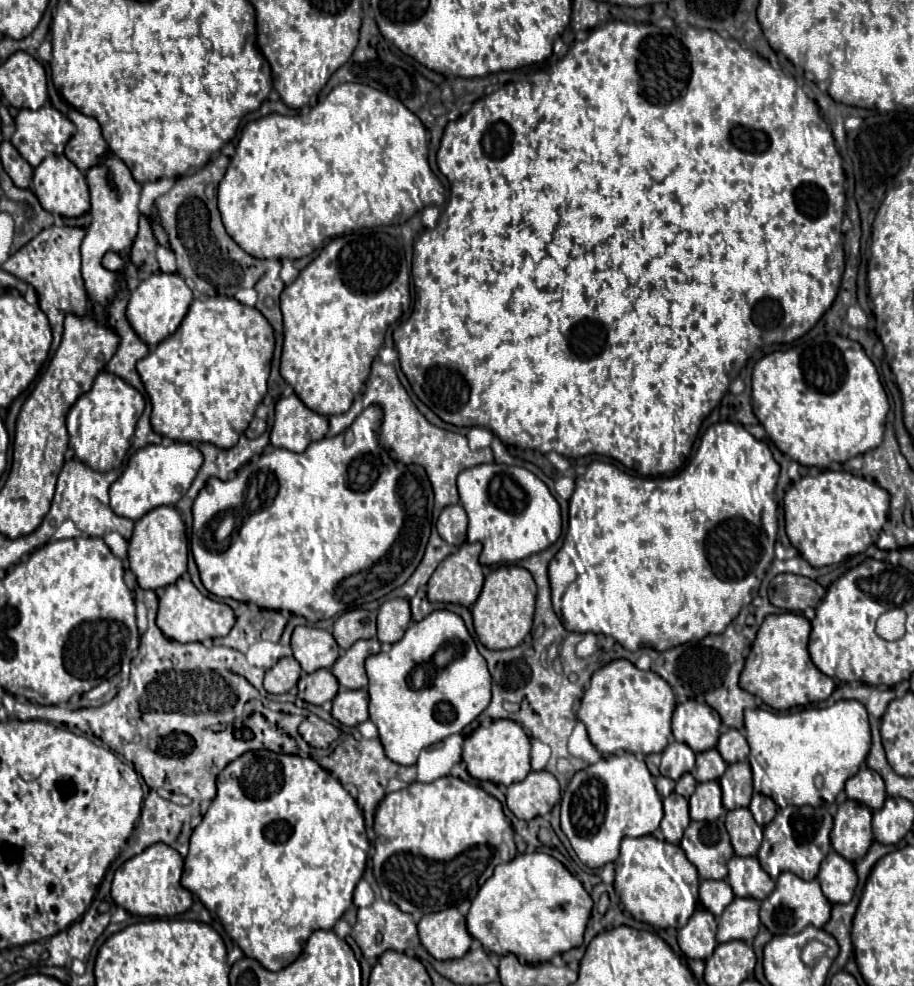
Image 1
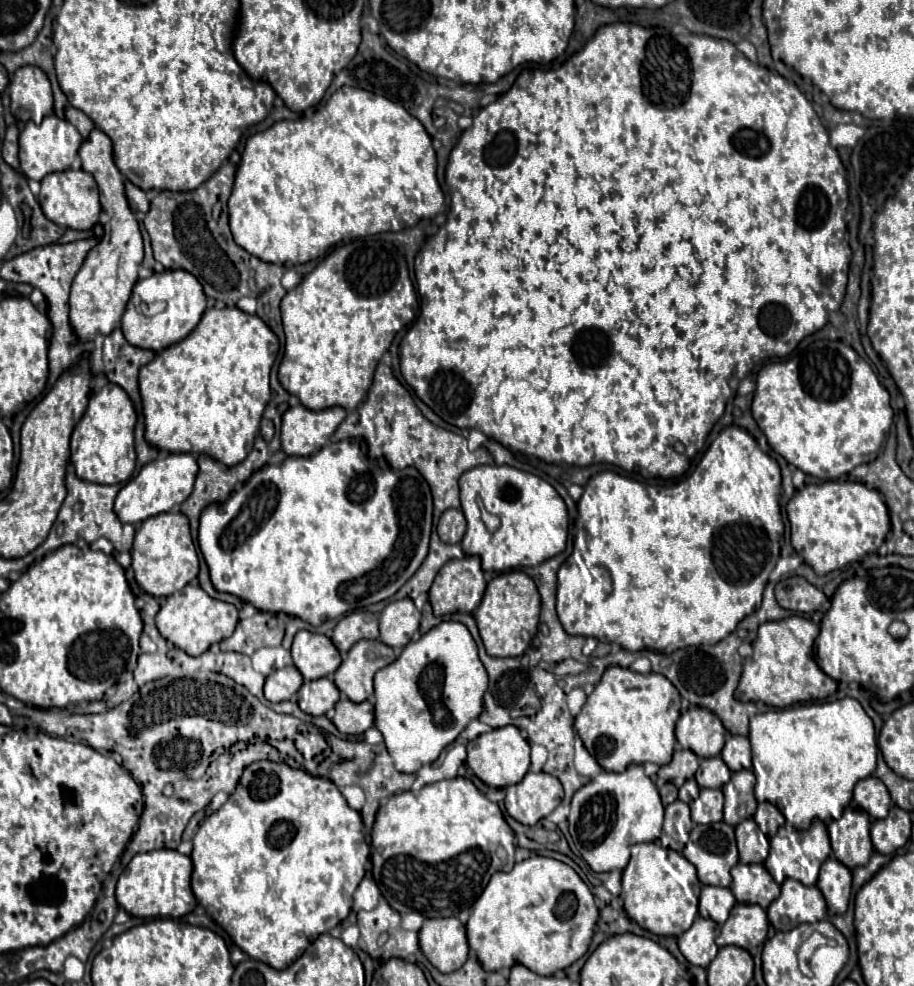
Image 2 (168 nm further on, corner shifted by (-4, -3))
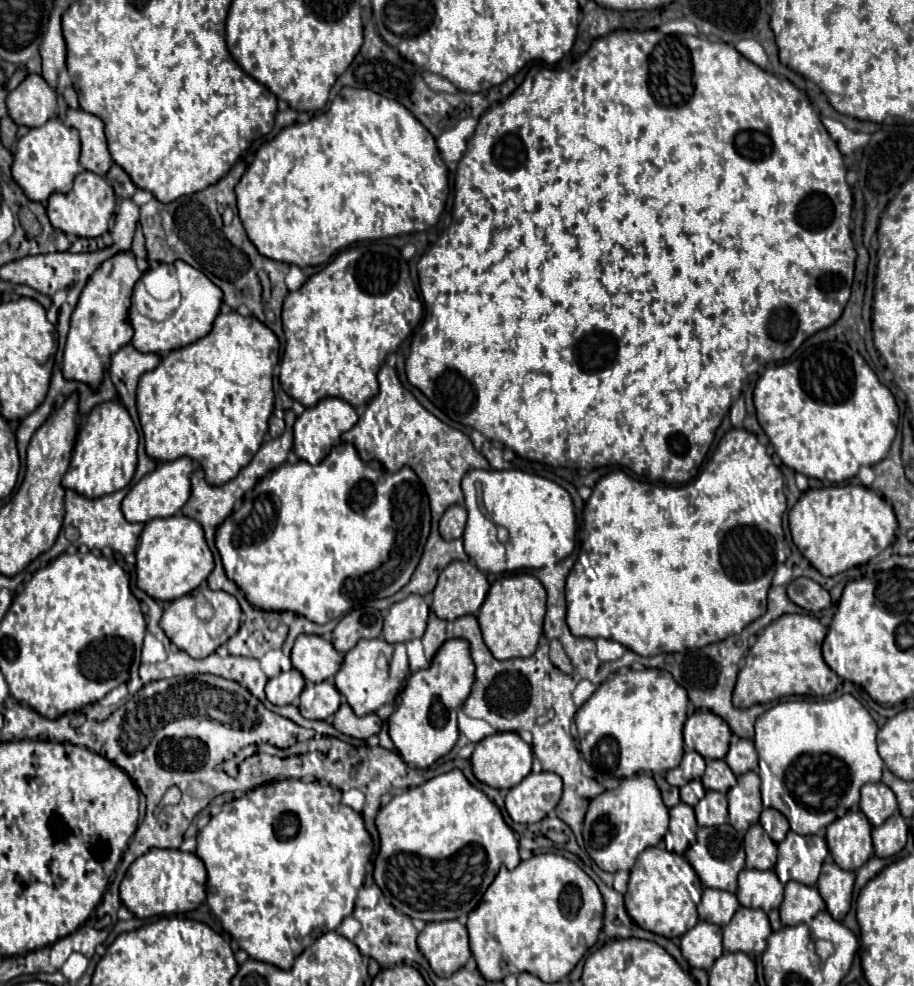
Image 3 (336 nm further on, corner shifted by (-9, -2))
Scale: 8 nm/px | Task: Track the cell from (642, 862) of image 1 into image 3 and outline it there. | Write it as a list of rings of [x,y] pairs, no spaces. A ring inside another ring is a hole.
[[[652,846],[638,856],[636,866],[630,872],[624,904],[628,916],[640,928],[666,938],[678,938],[698,922],[696,906],[700,904],[700,896],[702,896],[702,882],[696,876],[690,862],[676,852]]]

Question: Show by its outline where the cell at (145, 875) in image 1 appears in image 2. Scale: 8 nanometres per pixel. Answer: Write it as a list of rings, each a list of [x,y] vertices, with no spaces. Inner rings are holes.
[[[157,849],[149,853],[137,853],[117,881],[117,903],[133,917],[171,917],[179,919],[191,913],[197,905],[191,891],[193,863],[187,855],[171,849]]]

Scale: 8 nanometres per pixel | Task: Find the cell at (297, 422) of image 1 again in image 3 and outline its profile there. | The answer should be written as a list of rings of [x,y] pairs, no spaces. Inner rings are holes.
[[[340,398],[320,400],[314,408],[308,408],[294,424],[294,452],[296,452],[296,456],[300,460],[310,462],[310,464],[318,464],[320,460],[324,460],[324,456],[328,456],[332,444],[348,428],[352,428],[356,424],[356,420],[358,420],[358,412],[348,402],[344,402]]]

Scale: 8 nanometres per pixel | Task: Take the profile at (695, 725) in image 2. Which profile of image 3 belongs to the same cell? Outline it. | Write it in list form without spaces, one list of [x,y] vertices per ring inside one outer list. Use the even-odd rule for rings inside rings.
[[[696,710],[684,724],[684,744],[706,760],[722,760],[728,754],[732,730],[720,716]]]

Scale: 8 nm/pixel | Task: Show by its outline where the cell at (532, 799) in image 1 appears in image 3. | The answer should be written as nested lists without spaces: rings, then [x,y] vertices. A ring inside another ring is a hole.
[[[552,772],[528,774],[506,796],[506,812],[514,822],[534,824],[556,808],[562,796],[562,780]]]

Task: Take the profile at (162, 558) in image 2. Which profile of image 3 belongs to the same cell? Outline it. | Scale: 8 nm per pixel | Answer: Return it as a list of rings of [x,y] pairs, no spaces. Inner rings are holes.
[[[176,514],[146,522],[136,550],[136,586],[154,600],[170,602],[196,590],[214,570],[214,556],[196,520]]]

